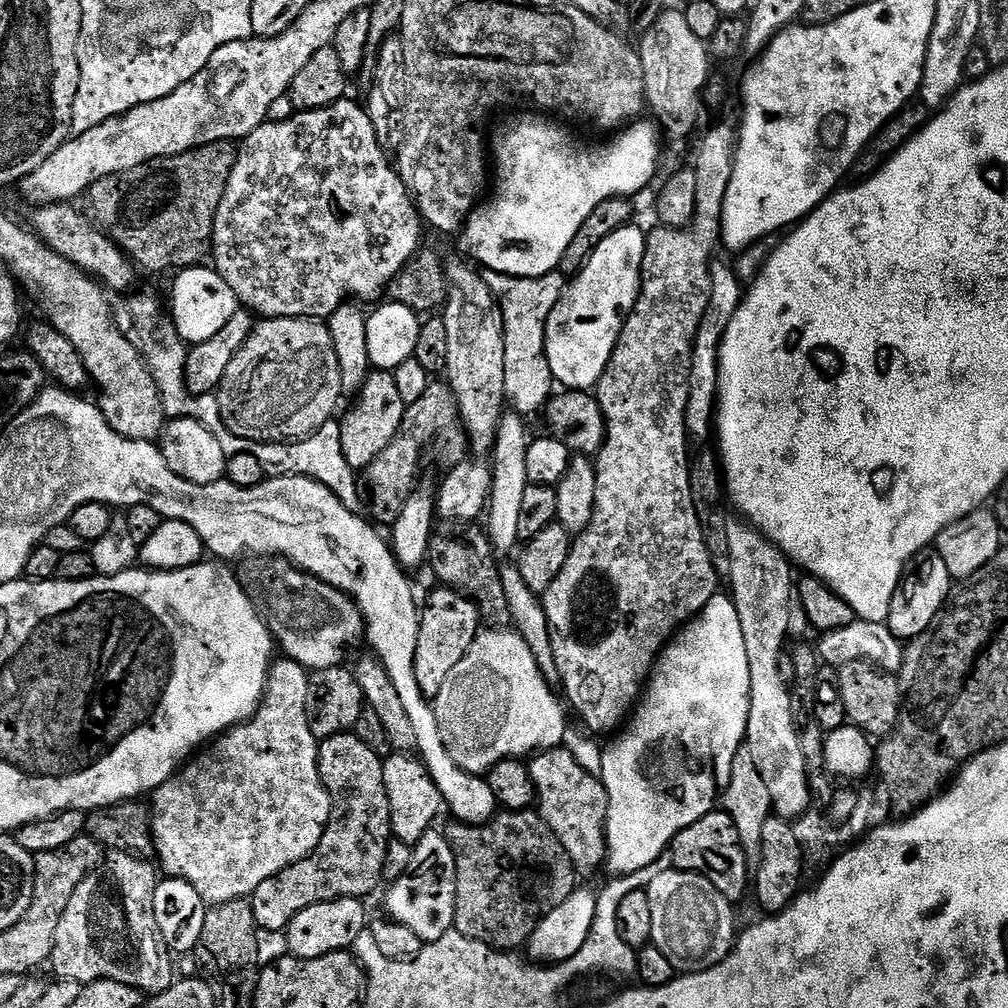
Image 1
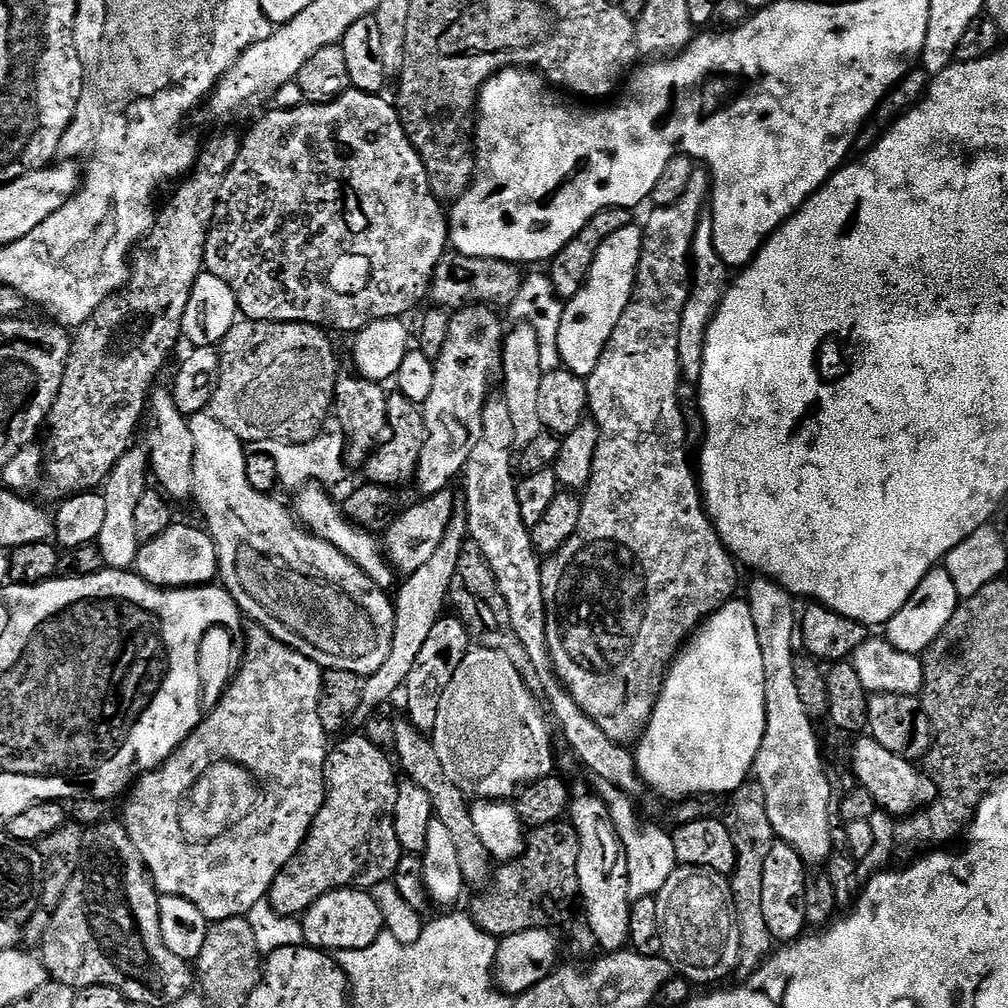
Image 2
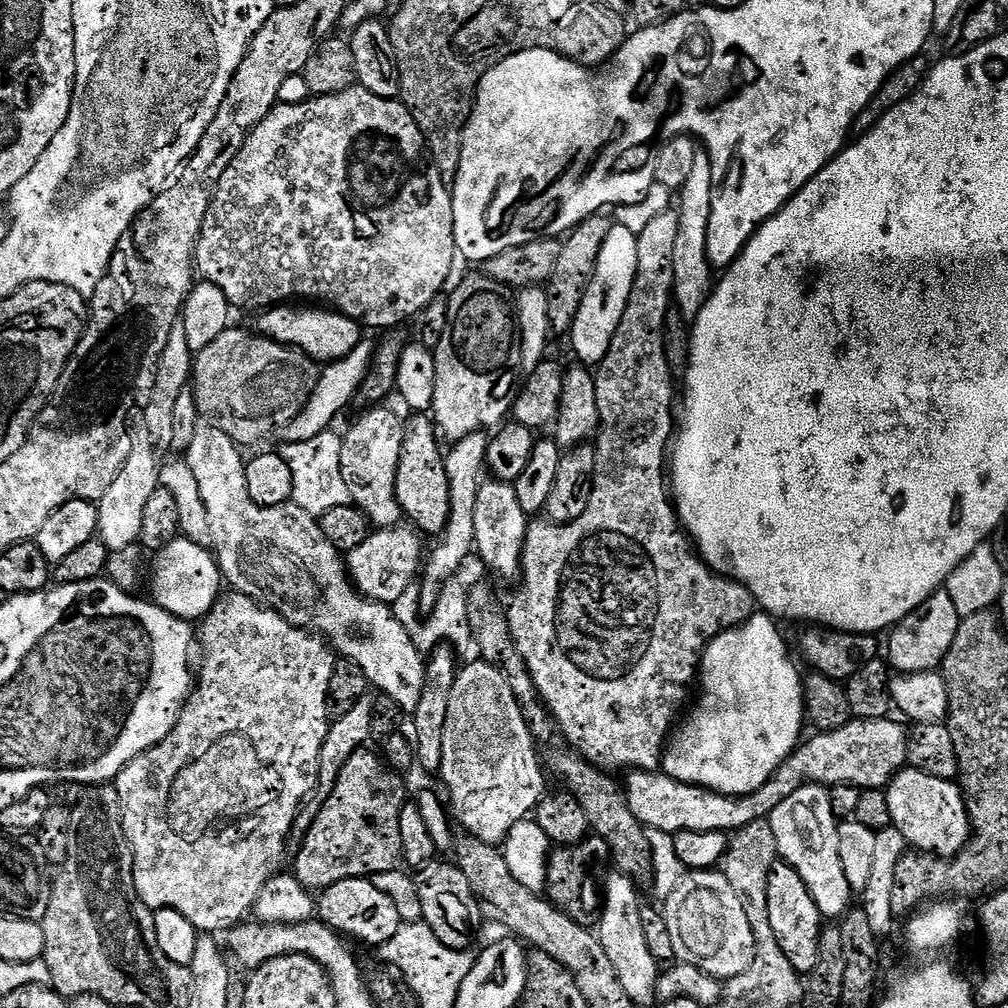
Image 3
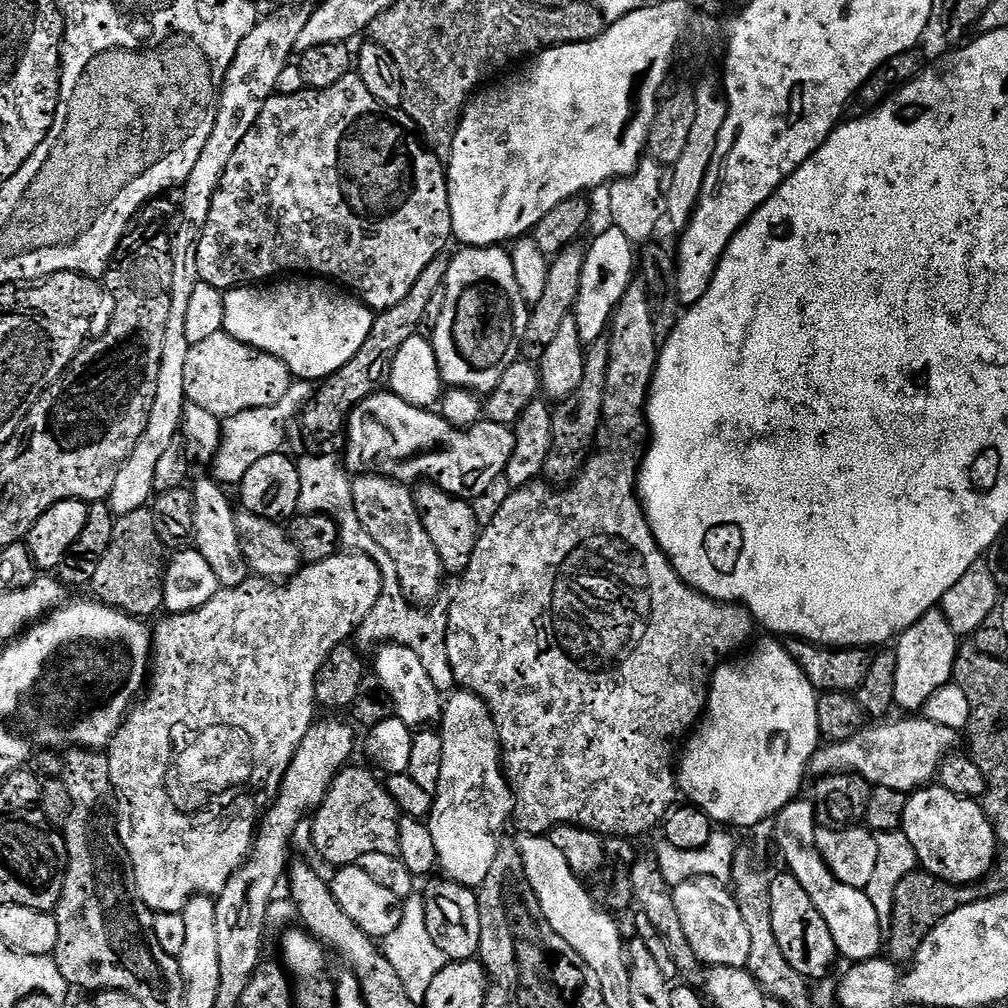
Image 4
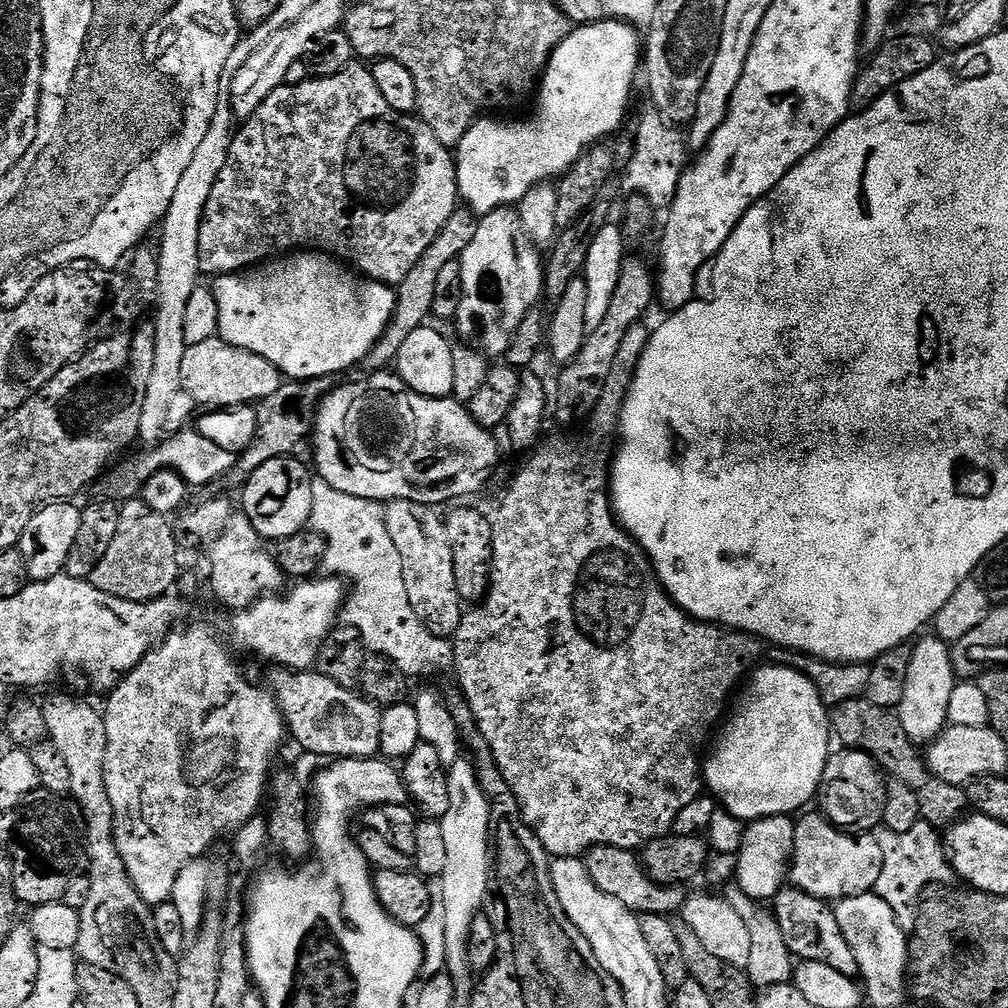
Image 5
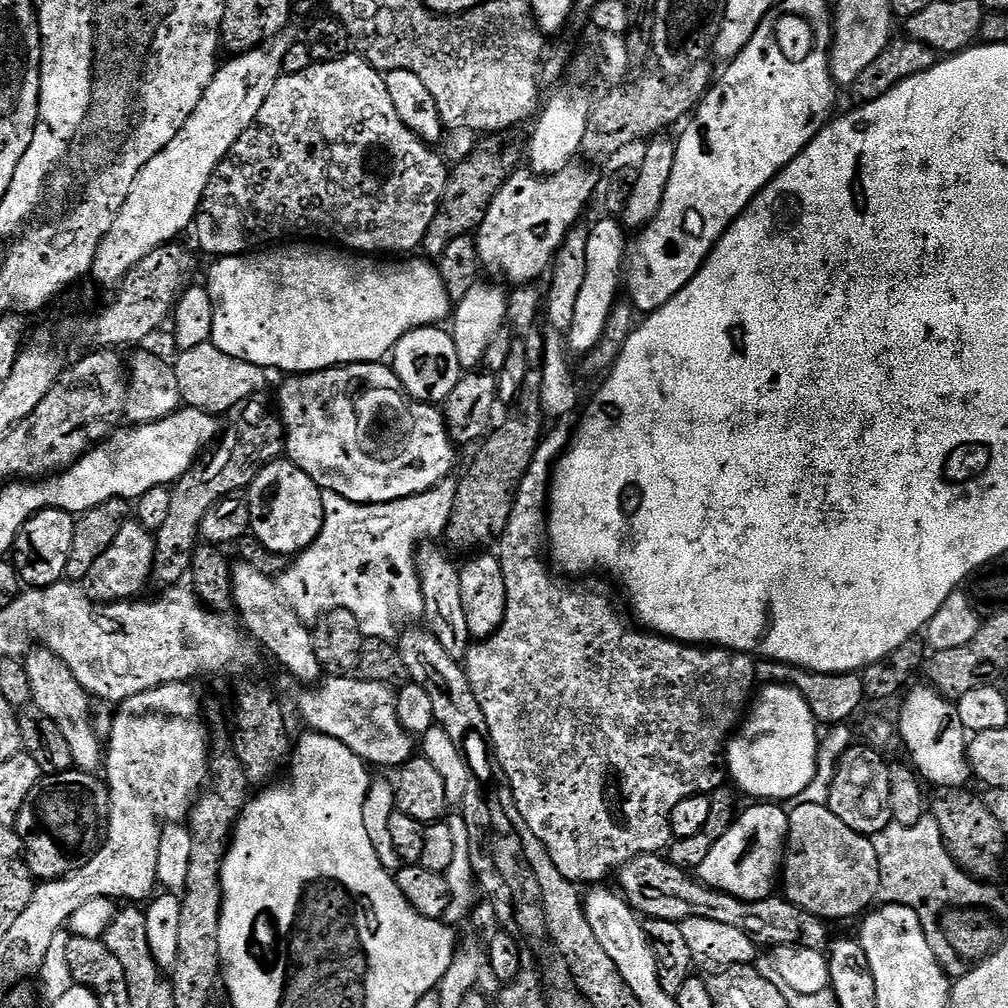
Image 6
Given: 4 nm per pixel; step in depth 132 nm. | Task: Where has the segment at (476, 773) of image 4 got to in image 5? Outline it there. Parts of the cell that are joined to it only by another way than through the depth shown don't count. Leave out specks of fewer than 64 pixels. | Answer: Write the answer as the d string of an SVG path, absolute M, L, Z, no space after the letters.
M457 758L448 768L450 806L439 819L442 839L446 842L446 870L438 877L438 895L446 906L446 958L444 967L451 978L457 1005L467 1005L474 991L472 960L468 957L468 943L472 927L483 906L489 899L488 874L490 871L490 849L488 827L490 810L488 795L476 777L476 765L468 758Z

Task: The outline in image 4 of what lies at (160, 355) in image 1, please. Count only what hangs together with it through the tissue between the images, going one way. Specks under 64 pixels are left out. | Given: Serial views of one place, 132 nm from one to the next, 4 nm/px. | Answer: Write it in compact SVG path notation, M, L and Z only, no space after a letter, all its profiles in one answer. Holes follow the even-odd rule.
M308 454L298 462L300 482L300 509L303 513L326 513L336 519L340 526L343 543L349 549L367 554L380 568L382 576L388 576L388 584L399 584L395 560L360 525L353 500L353 488L349 473L343 463L337 464L332 454ZM345 472L345 473L344 473ZM348 475L348 476L347 476Z

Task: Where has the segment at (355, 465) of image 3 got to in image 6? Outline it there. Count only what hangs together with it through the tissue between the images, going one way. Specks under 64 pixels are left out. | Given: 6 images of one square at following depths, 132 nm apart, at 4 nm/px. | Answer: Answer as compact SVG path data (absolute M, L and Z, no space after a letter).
M423 545L417 549L416 566L420 575L420 588L425 604L424 622L428 630L442 643L450 658L463 661L472 645L472 635L462 605L461 578L459 567L438 547Z

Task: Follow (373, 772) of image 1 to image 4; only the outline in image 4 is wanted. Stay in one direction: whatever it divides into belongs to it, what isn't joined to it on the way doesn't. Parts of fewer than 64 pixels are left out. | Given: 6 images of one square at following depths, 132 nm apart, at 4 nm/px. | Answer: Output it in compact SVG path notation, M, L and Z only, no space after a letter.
M346 766L336 775L326 798L310 820L312 840L321 858L335 866L355 864L362 854L381 852L394 856L400 850L399 804L374 773L352 767Z

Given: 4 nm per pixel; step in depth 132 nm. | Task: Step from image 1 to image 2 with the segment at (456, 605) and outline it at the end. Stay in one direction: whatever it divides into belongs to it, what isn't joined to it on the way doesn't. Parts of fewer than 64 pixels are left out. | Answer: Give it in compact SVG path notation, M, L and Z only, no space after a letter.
M441 615L440 620L434 622L434 630L430 630L430 635L422 645L418 659L410 669L410 678L406 685L406 693L408 692L406 718L419 732L430 734L434 730L434 722L438 722L438 702L444 693L444 685L450 682L450 678L454 678L454 670L462 666L462 658L466 658L469 650L468 631L459 616Z

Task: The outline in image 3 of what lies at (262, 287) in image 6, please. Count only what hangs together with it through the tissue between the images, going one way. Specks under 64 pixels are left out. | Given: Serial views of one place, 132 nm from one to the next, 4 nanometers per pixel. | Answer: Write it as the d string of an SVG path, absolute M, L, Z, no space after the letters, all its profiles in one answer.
M273 306L261 311L257 315L260 317L257 318L256 325L254 325L255 331L259 335L267 336L269 340L277 340L280 344L287 344L300 349L305 356L313 361L331 362L340 360L346 354L350 354L350 350L354 350L354 346L358 346L361 342L361 325L342 312L325 310L320 306L288 307L292 306Z

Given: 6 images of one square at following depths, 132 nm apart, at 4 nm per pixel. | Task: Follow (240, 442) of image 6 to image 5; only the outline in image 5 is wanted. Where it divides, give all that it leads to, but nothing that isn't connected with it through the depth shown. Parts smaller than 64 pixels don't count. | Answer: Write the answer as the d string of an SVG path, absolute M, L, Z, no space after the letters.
M328 378L314 380L288 380L281 383L270 398L259 401L255 405L257 414L257 437L243 453L236 458L235 475L247 478L262 466L262 462L270 462L270 458L296 456L311 441L314 435L316 410L320 401L332 391L333 381Z

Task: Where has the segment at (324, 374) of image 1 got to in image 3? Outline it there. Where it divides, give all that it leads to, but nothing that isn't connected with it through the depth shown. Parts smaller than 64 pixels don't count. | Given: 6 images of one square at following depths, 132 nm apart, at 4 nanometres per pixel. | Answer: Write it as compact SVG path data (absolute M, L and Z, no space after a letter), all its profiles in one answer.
M230 326L222 334L218 334L218 338L214 338L214 342L210 342L210 346L206 346L202 351L195 353L192 361L192 378L191 387L196 394L196 405L200 411L201 417L207 423L213 424L216 428L221 428L237 445L256 444L259 440L264 440L272 431L284 429L296 415L304 409L304 403L308 401L310 395L310 380L308 384L308 364L309 357L305 356L298 348L293 348L287 344L280 344L277 340L269 340L267 336L257 334L255 331L243 332L236 326Z

